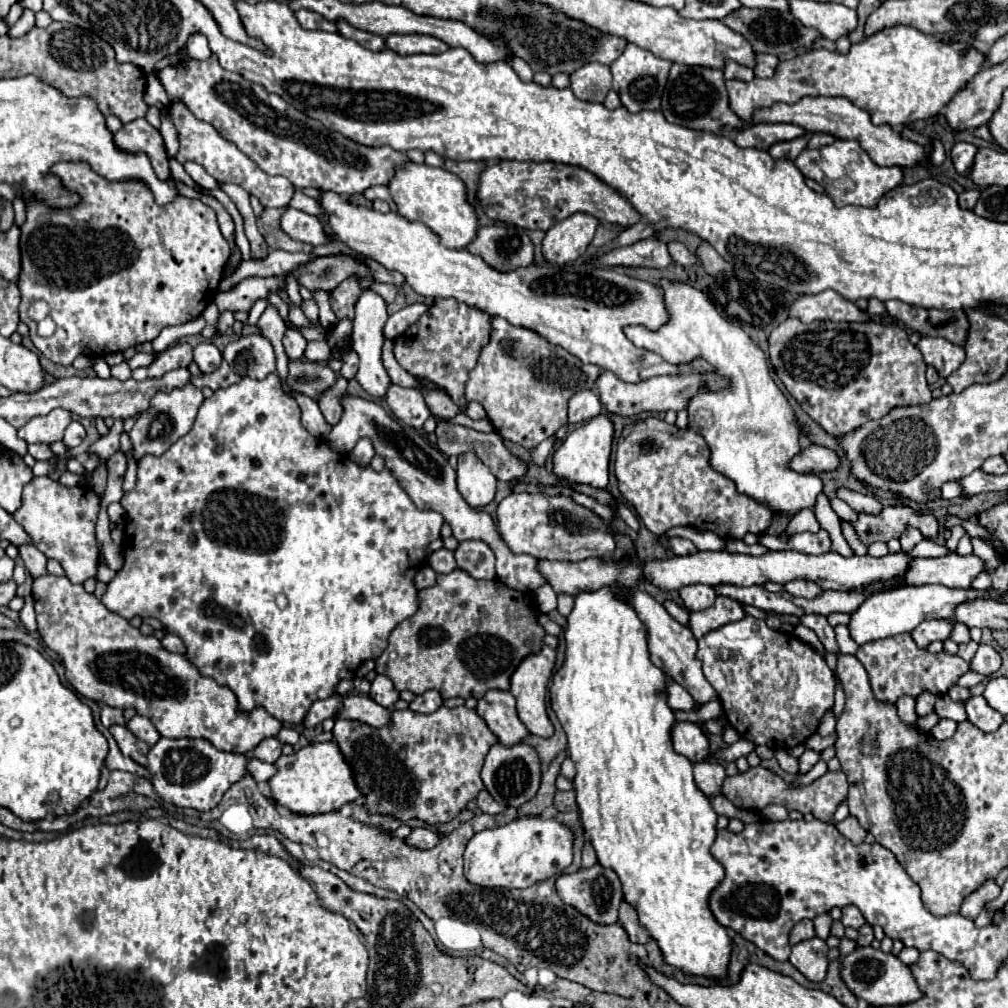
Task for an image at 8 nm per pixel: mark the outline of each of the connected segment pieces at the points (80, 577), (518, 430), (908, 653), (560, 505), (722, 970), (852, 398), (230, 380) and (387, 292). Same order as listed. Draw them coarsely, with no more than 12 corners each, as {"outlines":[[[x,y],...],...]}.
{"outlines":[[[49,477],[13,513],[69,581],[97,577],[103,495]],[[493,317],[465,397],[533,449],[603,369]],[[911,633],[865,643],[879,703],[943,695],[969,665],[917,647]],[[513,493],[497,507],[513,553],[581,561],[615,547],[567,497]],[[579,593],[551,707],[583,829],[665,961],[725,977],[717,813],[647,625]],[[787,319],[769,359],[829,435],[931,401],[897,323]],[[223,361],[217,371],[193,377],[195,387],[225,389],[241,377]],[[373,283],[373,291],[381,291],[385,301],[391,303],[397,295],[397,287],[387,283]]]}

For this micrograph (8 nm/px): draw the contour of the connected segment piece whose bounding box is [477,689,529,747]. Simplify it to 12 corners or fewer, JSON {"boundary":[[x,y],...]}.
{"boundary":[[487,691],[477,701],[499,743],[529,735],[509,691]]}

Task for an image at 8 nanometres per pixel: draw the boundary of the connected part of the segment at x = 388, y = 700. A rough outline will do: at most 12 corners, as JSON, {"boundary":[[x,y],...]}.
{"boundary":[[385,675],[371,683],[369,697],[383,707],[399,699],[399,691]]}

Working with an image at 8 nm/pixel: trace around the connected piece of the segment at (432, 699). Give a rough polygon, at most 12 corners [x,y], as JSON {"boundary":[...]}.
{"boundary":[[437,691],[417,695],[409,709],[417,713],[433,713],[443,705]]}

